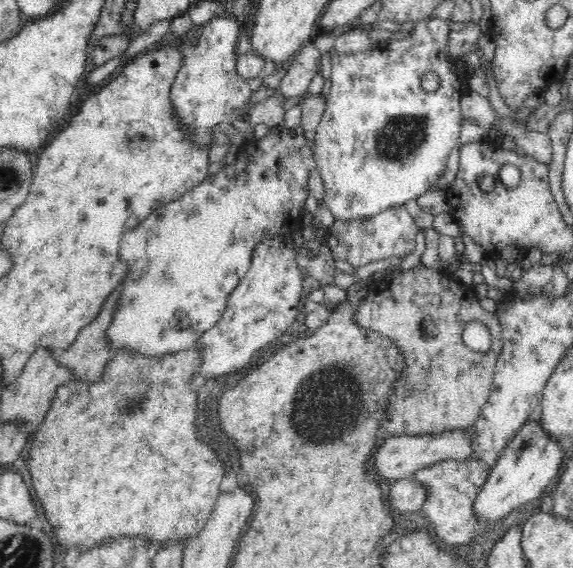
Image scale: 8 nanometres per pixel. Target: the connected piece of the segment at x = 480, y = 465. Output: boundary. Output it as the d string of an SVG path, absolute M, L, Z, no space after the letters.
M471 457L469 460L446 460L415 471L414 478L427 489L427 498L423 502L422 513L430 517L436 537L448 545L470 544L483 534L485 526L474 519L473 503L482 491L490 475L490 466L486 461Z

